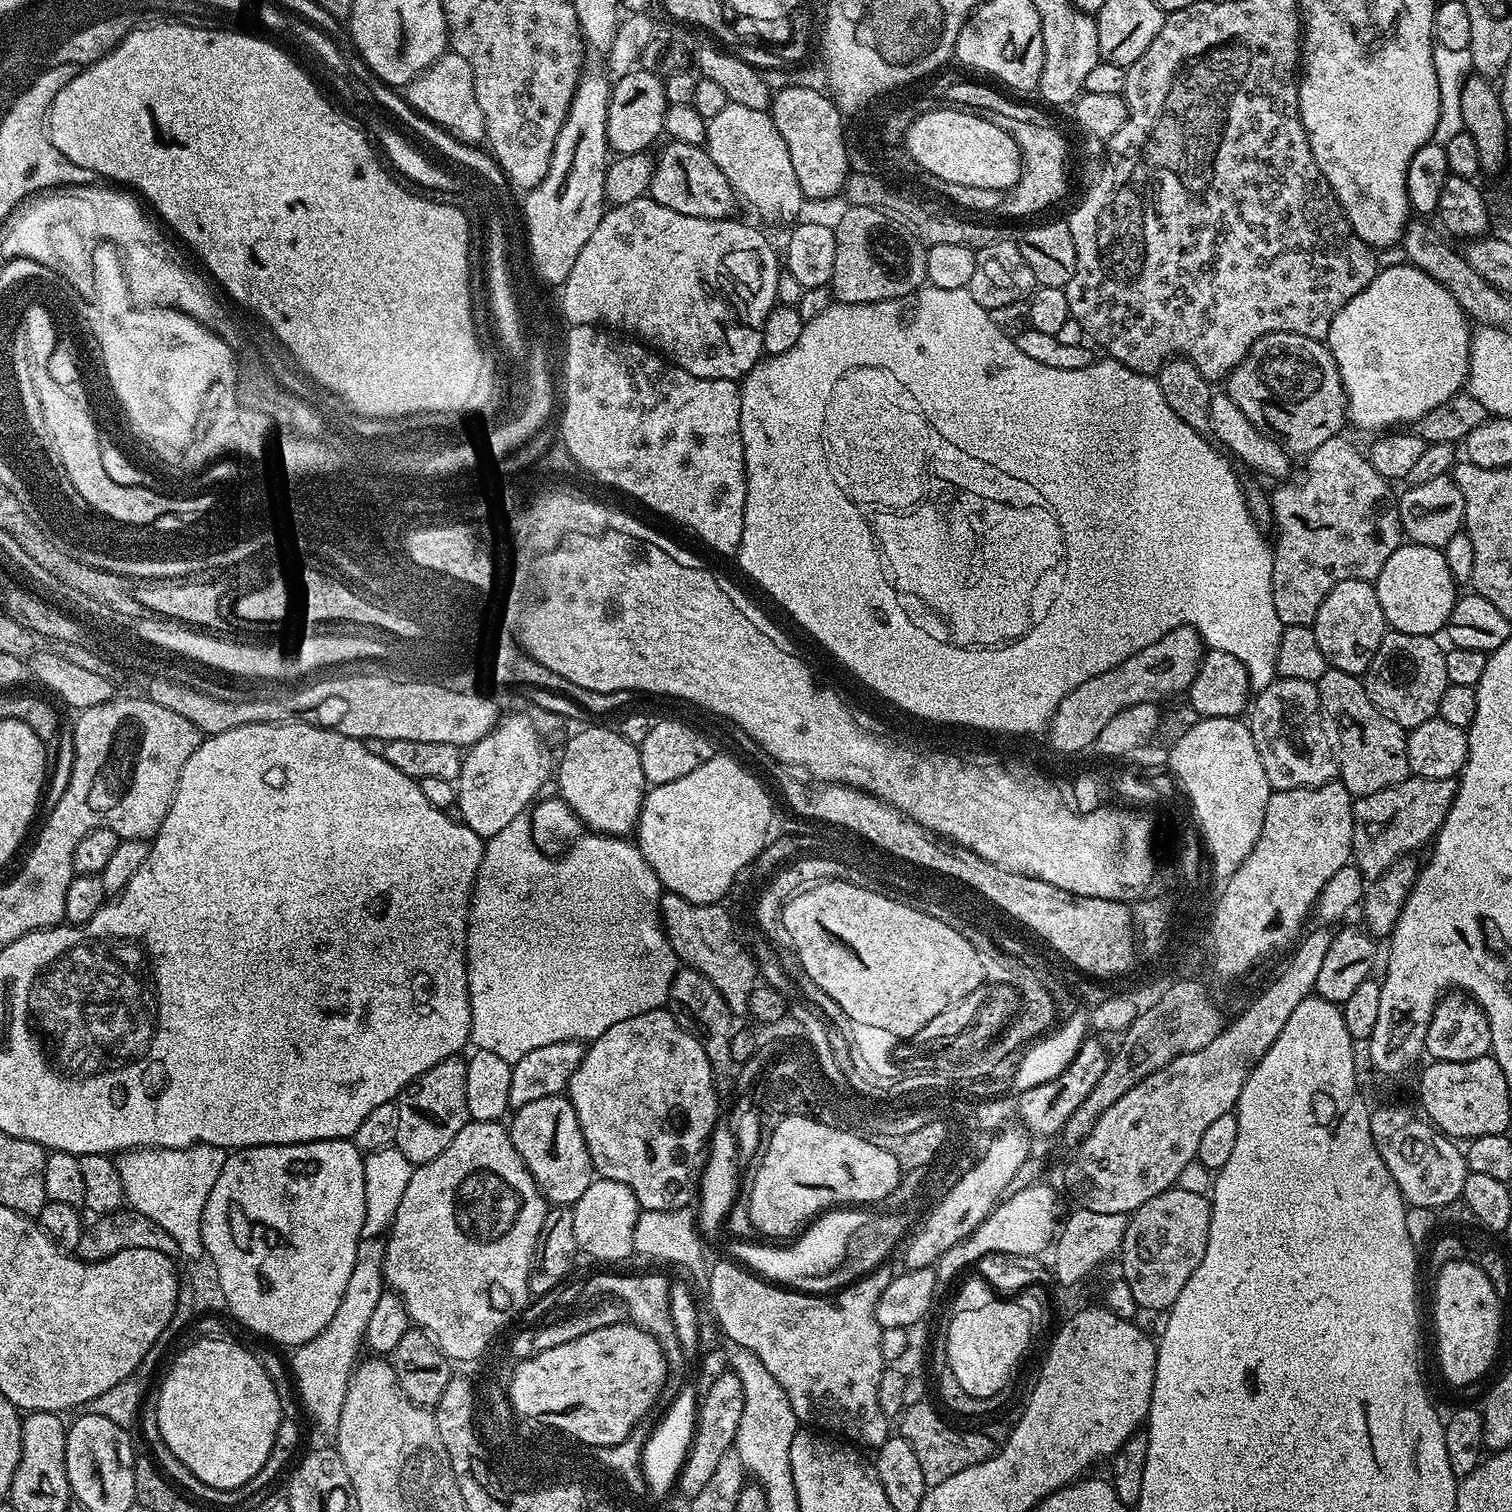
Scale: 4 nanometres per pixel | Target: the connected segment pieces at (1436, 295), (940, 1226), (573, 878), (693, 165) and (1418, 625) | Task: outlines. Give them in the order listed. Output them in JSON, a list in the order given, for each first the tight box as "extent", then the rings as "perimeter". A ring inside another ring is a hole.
[{"extent":[1326,263,1472,434],"perimeter":[[[1401,263],[1392,264],[1389,268],[1381,267],[1370,282],[1370,286],[1366,286],[1366,290],[1362,290],[1354,298],[1350,298],[1350,302],[1346,302],[1346,306],[1342,306],[1342,310],[1338,310],[1326,337],[1327,346],[1332,351],[1332,357],[1338,366],[1338,374],[1342,378],[1342,386],[1348,399],[1347,419],[1354,427],[1361,428],[1364,432],[1374,432],[1373,434],[1380,434],[1391,429],[1393,427],[1391,424],[1398,424],[1394,426],[1411,425],[1418,418],[1422,418],[1422,414],[1434,410],[1434,406],[1438,406],[1451,396],[1455,396],[1465,387],[1468,379],[1468,351],[1472,348],[1472,332],[1470,327],[1468,328],[1468,324],[1470,325],[1469,317],[1460,307],[1460,303],[1452,297],[1448,288],[1443,288],[1435,278],[1426,275],[1415,264]]]},{"extent":[904,1122,1032,1269],"perimeter":[[[1016,1122],[1004,1124],[997,1135],[989,1139],[990,1152],[980,1162],[980,1166],[962,1180],[962,1184],[959,1184],[955,1192],[948,1196],[948,1200],[945,1200],[937,1215],[919,1225],[920,1233],[912,1241],[911,1239],[907,1241],[909,1244],[908,1249],[904,1252],[905,1269],[932,1268],[946,1249],[969,1237],[998,1206],[1001,1198],[1008,1192],[1008,1186],[1011,1179],[1014,1178],[1014,1173],[1032,1154],[1031,1135],[1023,1125],[1014,1123]]]},{"extent":[466,814,678,1062],"perimeter":[[[523,814],[499,830],[498,834],[488,838],[484,846],[482,862],[478,866],[476,881],[472,887],[472,902],[468,905],[466,950],[468,951],[468,997],[472,1011],[471,1043],[477,1049],[488,1050],[504,1060],[514,1062],[530,1054],[530,1050],[539,1050],[541,1046],[551,1046],[554,1042],[597,1040],[617,1022],[626,1022],[626,1018],[638,1018],[638,1014],[664,1008],[669,1003],[672,980],[678,971],[678,961],[676,952],[670,946],[658,919],[661,895],[662,885],[654,874],[650,862],[646,862],[639,847],[631,839],[622,836],[584,834],[573,841],[563,854],[548,855],[536,844],[533,821]]]},{"extent":[648,141,733,220],"perimeter":[[[669,141],[655,157],[648,192],[651,199],[660,205],[687,217],[722,220],[733,215],[732,187],[717,163],[710,158],[707,149],[701,145]]]},{"extent":[1374,542,1458,636],"perimeter":[[[1411,542],[1401,543],[1400,548],[1394,550],[1394,554],[1390,554],[1390,558],[1386,558],[1386,566],[1382,566],[1374,583],[1378,602],[1382,606],[1385,625],[1391,631],[1402,634],[1418,634],[1419,636],[1436,636],[1445,631],[1458,599],[1458,585],[1455,578],[1451,576],[1450,567],[1448,567],[1441,549]]]}]

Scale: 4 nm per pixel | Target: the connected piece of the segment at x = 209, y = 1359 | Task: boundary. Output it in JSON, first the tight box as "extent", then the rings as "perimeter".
{"extent":[155,1340,282,1492],"perimeter":[[[200,1340],[190,1345],[173,1362],[155,1395],[158,1398],[158,1430],[174,1458],[178,1458],[198,1482],[206,1482],[206,1486],[214,1490],[236,1492],[248,1485],[262,1466],[266,1466],[266,1458],[270,1458],[274,1446],[274,1434],[278,1434],[282,1419],[280,1396],[259,1358],[242,1345],[232,1340]]]}

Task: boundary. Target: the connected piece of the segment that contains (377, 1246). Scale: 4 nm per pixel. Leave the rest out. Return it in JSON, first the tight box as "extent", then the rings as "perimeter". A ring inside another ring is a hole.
{"extent":[292,1237,386,1443],"perimeter":[[[381,1237],[360,1239],[355,1252],[354,1270],[351,1271],[342,1303],[335,1310],[334,1318],[314,1339],[293,1351],[292,1374],[300,1402],[314,1422],[313,1443],[325,1443],[325,1439],[335,1435],[337,1430],[348,1380],[359,1359],[357,1351],[363,1347],[367,1323],[370,1322],[378,1299],[386,1290],[384,1258],[385,1241]]]}

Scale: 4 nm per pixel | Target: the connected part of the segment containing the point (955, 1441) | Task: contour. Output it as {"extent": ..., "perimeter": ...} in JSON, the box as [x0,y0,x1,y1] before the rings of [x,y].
{"extent":[898,1401,994,1486],"perimeter":[[[926,1401],[917,1404],[909,1403],[898,1417],[899,1435],[910,1442],[910,1450],[918,1458],[918,1466],[922,1466],[922,1478],[925,1485],[931,1486],[938,1482],[946,1482],[946,1478],[954,1478],[958,1470],[966,1470],[975,1464],[981,1464],[993,1455],[994,1444],[984,1432],[959,1432],[951,1428]]]}

